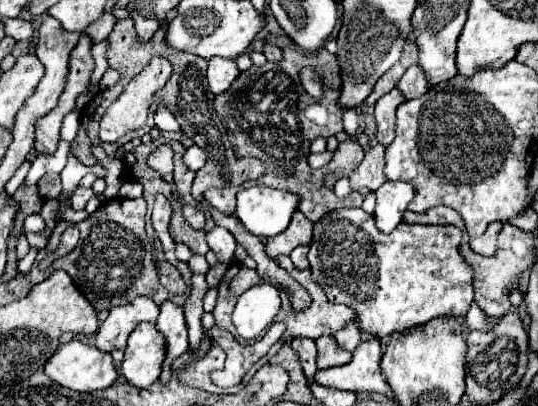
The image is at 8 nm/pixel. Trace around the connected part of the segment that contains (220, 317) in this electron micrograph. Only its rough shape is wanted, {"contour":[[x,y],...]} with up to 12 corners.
{"contour":[[230,264],[218,284],[212,316],[240,343],[230,314],[246,288],[260,284],[258,272]]}

